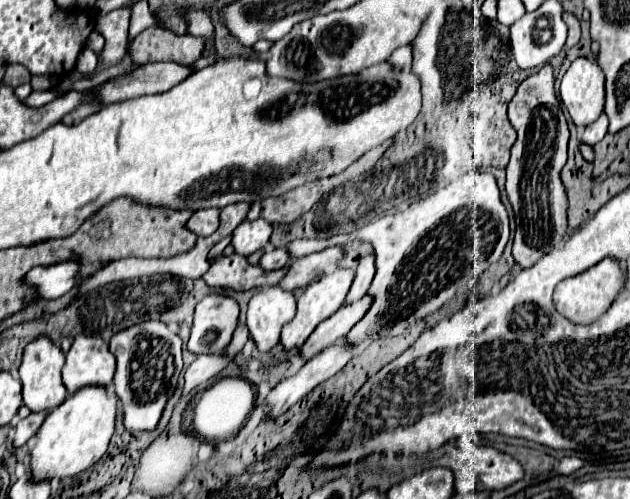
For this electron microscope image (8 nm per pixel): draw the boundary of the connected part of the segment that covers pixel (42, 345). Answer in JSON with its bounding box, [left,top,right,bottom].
[20,336,66,412]

